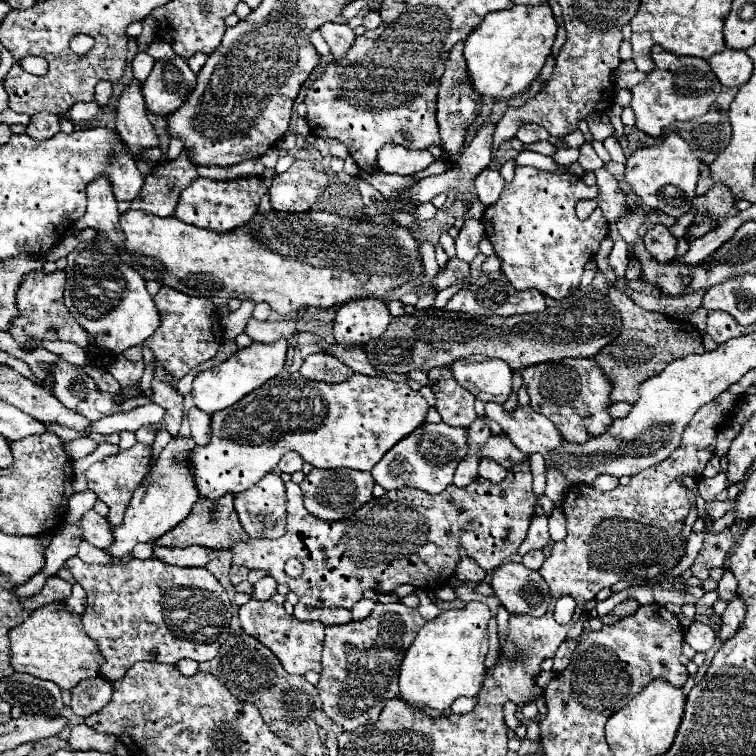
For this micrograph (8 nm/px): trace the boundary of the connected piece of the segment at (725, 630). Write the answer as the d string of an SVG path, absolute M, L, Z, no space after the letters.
M734 598L730 600L728 608L722 614L722 624L720 624L720 640L728 640L730 636L734 636L734 632L738 630L740 622L744 620L744 612L746 612L746 604L742 604L742 598Z

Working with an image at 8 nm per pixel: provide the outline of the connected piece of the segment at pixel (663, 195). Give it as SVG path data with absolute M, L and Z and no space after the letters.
M668 134L666 140L658 146L638 148L626 164L626 182L632 186L632 192L650 208L656 208L668 216L680 218L692 206L696 198L696 182L700 176L700 160L690 150L688 142L678 134Z

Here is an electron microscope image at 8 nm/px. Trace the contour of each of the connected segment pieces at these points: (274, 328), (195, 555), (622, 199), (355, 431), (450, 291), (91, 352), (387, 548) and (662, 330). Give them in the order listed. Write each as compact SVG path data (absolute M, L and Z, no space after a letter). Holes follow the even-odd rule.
M250 318L248 320L248 326L246 326L246 334L256 340L256 342L274 342L274 340L292 340L294 338L294 332L296 332L298 324L296 322L288 322L288 320L282 320L282 322L260 322L256 318Z
M154 546L154 556L166 564L174 566L206 566L210 560L220 556L220 550L210 550L202 546L190 546L190 548L158 548Z
M606 168L594 170L594 176L596 176L596 186L600 188L594 202L598 204L598 208L602 208L608 222L616 222L622 214L628 212L626 196L620 190L616 178Z
M300 372L282 374L278 376L278 380L270 380L270 384L258 388L258 392L250 392L250 396L234 404L234 408L228 408L226 412L216 412L212 416L212 440L206 446L194 448L192 472L196 476L200 496L208 500L218 500L226 492L238 494L254 486L262 476L278 466L280 458L288 450L302 454L302 460L314 468L372 470L394 444L426 424L428 410L430 406L424 396L412 390L406 382L354 374L346 382L328 384L306 380Z
M456 284L456 286L452 286L452 288L446 288L446 290L440 290L438 294L436 294L436 300L434 300L434 308L444 308L446 306L446 302L460 290L460 286L462 284Z
M34 270L28 272L22 278L22 284L16 292L16 306L18 306L18 316L10 322L10 334L18 342L22 350L30 350L32 346L40 344L42 340L64 340L64 342L74 342L78 344L90 358L94 366L110 366L114 360L114 354L106 354L98 344L92 340L92 336L76 322L76 318L68 312L64 306L64 286L66 286L66 272L54 270L54 272L44 272L44 270Z
M522 464L522 468L514 468L514 472L508 472L506 480L500 482L500 484L492 484L492 482L488 482L488 480L484 480L484 478L476 478L472 484L468 484L468 486L464 486L464 488L458 488L458 486L452 484L450 488L446 488L446 492L436 494L436 496L430 496L430 494L426 494L426 492L422 492L422 490L406 488L406 486L404 486L404 488L398 488L398 490L390 490L390 492L386 492L382 498L372 498L372 500L370 500L368 504L364 504L350 520L340 520L340 522L334 522L334 524L324 522L324 520L320 522L316 516L308 516L308 512L306 512L306 508L304 508L304 504L302 504L300 486L294 484L292 480L286 482L286 498L288 498L286 534L284 534L282 538L278 538L278 540L248 540L248 542L236 544L236 546L232 548L232 552L234 552L232 564L246 566L246 568L262 568L262 570L266 570L278 584L288 584L290 590L292 590L292 592L300 598L300 602L304 602L306 606L342 606L342 608L352 608L352 606L362 598L362 592L364 592L364 590L394 592L394 590L396 590L398 586L402 586L402 584L412 584L412 586L416 586L416 588L420 588L420 590L436 590L436 588L440 588L440 586L444 586L444 584L450 582L450 578L454 576L454 570L456 570L456 578L458 578L458 580L480 584L480 582L486 578L486 572L498 568L500 562L504 562L510 554L518 552L520 544L524 542L524 538L526 538L526 534L528 534L528 526L530 526L532 516L534 516L534 504L536 504L536 496L534 496L534 492L532 492L532 472L530 472L530 466L528 466L528 464ZM458 546L464 546L466 556L472 558L472 560L474 560L480 568L484 568L486 572L480 570L476 564L472 564L472 560L468 560L468 558L462 558L462 560L460 560ZM288 558L298 558L298 560L302 562L304 570L302 570L302 576L300 576L300 578L290 578L290 576L284 572L284 562L286 562Z
M612 288L610 300L620 310L624 328L622 328L618 340L614 340L614 344L608 344L602 352L598 352L598 356L594 360L606 372L608 380L612 380L612 384L614 384L614 390L610 394L610 398L614 402L634 404L638 400L638 386L644 380L660 374L670 362L674 362L678 358L704 352L702 336L690 322L676 320L676 318L656 314L656 312L648 312L648 310L640 308L638 304L634 304L622 290Z

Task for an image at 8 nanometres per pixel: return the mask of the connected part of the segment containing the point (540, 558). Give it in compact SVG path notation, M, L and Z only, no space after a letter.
M540 550L528 552L528 554L522 558L522 564L524 564L526 568L530 568L530 570L540 570L542 562L544 562L544 554L542 554Z

